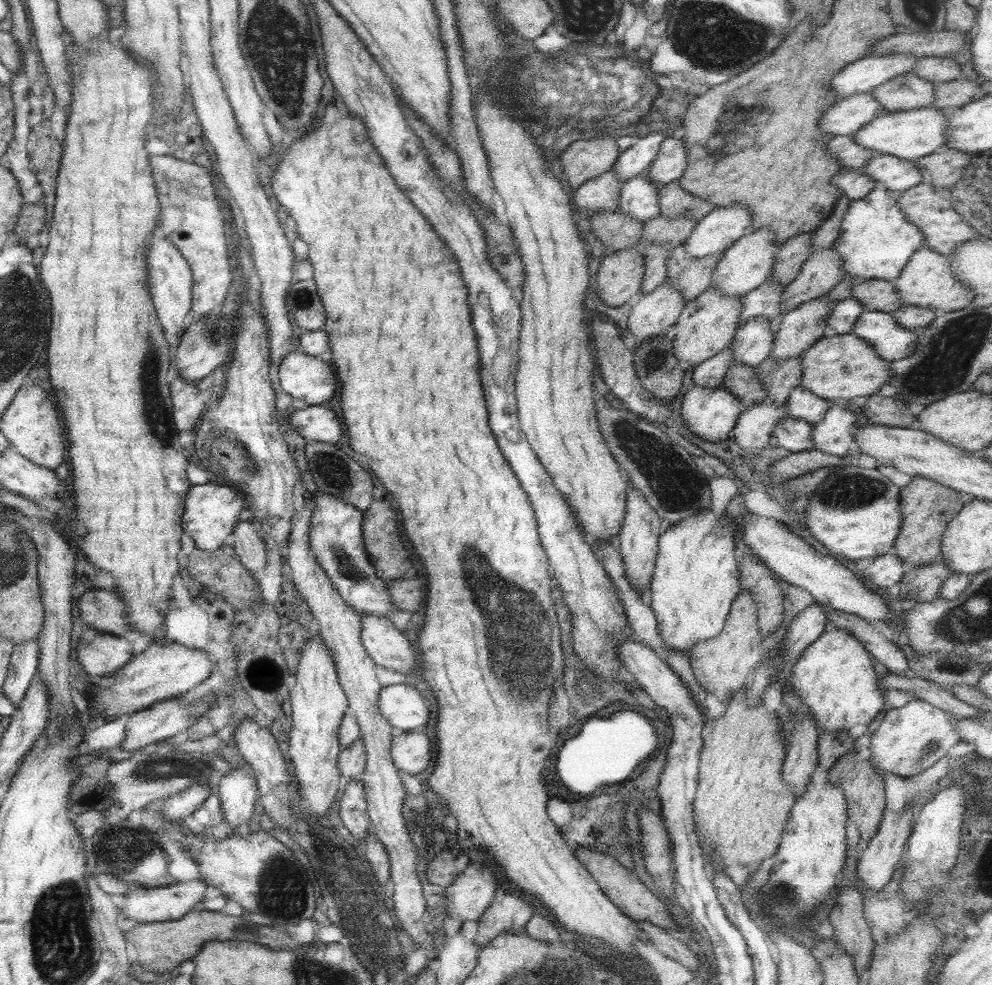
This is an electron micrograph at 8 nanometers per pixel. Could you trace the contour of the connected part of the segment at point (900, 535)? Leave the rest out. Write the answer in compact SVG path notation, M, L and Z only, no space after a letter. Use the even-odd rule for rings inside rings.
M913 477L909 484L900 488L901 524L893 540L891 554L901 560L903 572L933 563L939 558L943 530L962 506L955 491L929 479Z

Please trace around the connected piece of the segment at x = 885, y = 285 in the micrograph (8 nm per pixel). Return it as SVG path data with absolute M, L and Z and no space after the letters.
M867 280L852 286L851 295L862 305L864 311L893 314L903 306L892 282L885 280Z

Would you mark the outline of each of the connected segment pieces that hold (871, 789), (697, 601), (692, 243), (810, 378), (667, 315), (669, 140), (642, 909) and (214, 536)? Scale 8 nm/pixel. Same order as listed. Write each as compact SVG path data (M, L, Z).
M819 730L816 738L817 768L827 771L830 784L840 788L845 798L846 816L856 826L862 847L876 835L886 803L882 776L876 774L870 760L857 758L859 745L845 731Z
M710 509L695 514L669 526L657 541L657 553L650 578L649 607L657 619L657 631L661 641L675 651L689 650L691 646L712 639L723 629L725 617L735 595L739 593L738 554L733 545L733 518L730 515L716 517Z
M741 203L711 209L683 240L685 254L699 259L723 252L747 232L749 224L751 213Z
M851 332L834 335L831 338L822 336L801 354L799 366L800 386L826 400L843 398L848 402L849 400L855 402L864 396L881 392L881 388L891 378L889 363L881 359L865 340L854 336Z
M662 283L653 288L649 294L642 294L635 306L631 306L627 317L626 327L631 336L635 338L636 344L648 342L655 336L663 336L671 333L671 326L679 317L686 304L686 300L680 295L680 291L671 284Z
M669 134L659 144L659 152L646 169L659 190L664 184L677 180L685 168L685 147L677 134Z
M577 846L574 851L575 858L587 869L593 880L602 889L602 894L625 916L631 918L636 923L649 922L659 928L675 928L675 923L665 908L665 904L654 896L649 889L635 877L630 869L620 865L613 857L587 850L583 846Z
M210 481L199 486L190 485L185 498L183 498L181 528L193 540L195 550L211 552L217 550L226 537L230 536L237 520L242 517L241 512L244 509L246 506L243 496L231 487Z

